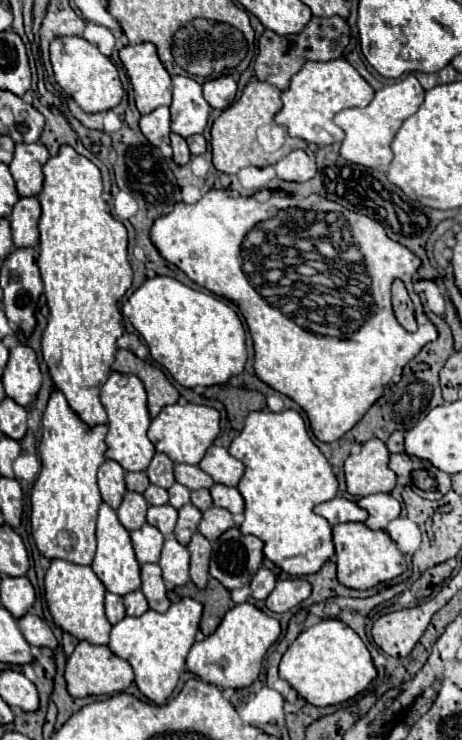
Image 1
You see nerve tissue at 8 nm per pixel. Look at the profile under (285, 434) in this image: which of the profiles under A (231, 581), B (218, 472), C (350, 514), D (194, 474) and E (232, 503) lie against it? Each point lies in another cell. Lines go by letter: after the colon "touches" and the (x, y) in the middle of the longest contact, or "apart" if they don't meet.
A: touches (256, 536)
B: touches (241, 463)
C: touches (322, 515)
D: apart
E: touches (241, 497)

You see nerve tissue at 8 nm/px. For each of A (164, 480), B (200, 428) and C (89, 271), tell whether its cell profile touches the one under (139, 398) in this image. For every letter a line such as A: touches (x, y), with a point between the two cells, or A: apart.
A: touches (150, 461)
B: touches (149, 438)
C: touches (100, 401)

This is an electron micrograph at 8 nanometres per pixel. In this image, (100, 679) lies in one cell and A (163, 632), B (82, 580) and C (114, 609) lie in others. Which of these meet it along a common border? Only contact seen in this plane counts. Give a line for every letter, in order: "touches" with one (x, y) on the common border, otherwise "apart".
A: touches (124, 660)
B: touches (92, 643)
C: apart

